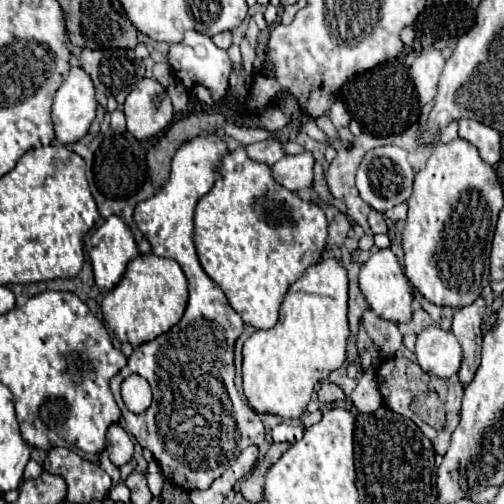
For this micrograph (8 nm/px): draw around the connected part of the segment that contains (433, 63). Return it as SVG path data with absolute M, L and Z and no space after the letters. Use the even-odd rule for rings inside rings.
M439 49L423 51L415 59L415 63L411 65L409 75L411 75L413 83L415 83L419 103L429 103L429 101L435 99L437 83L439 83L439 75L441 75L443 65L445 65L445 59L443 59Z

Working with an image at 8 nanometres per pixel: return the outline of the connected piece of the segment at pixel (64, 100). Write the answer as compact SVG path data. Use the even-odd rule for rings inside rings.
M71 67L53 99L53 123L59 143L79 141L95 121L95 85L81 67Z

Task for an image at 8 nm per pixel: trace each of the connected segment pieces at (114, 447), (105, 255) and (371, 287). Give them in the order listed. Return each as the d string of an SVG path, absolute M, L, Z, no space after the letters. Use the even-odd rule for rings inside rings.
M111 425L107 431L107 451L115 465L125 465L133 459L133 441L121 425Z
M117 215L107 217L85 239L85 251L95 271L95 283L103 291L113 289L125 273L125 265L139 255L131 229Z
M379 249L369 257L369 261L361 267L359 273L359 289L367 301L367 307L377 313L377 317L385 317L385 321L393 323L409 323L413 317L413 295L409 289L409 283L397 263L397 257L391 249Z

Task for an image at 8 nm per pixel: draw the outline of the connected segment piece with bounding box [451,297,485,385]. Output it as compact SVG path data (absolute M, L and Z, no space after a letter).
M477 297L471 305L461 307L453 315L453 335L463 347L463 361L459 369L459 379L469 385L477 365L481 361L481 319L485 313L485 299Z

